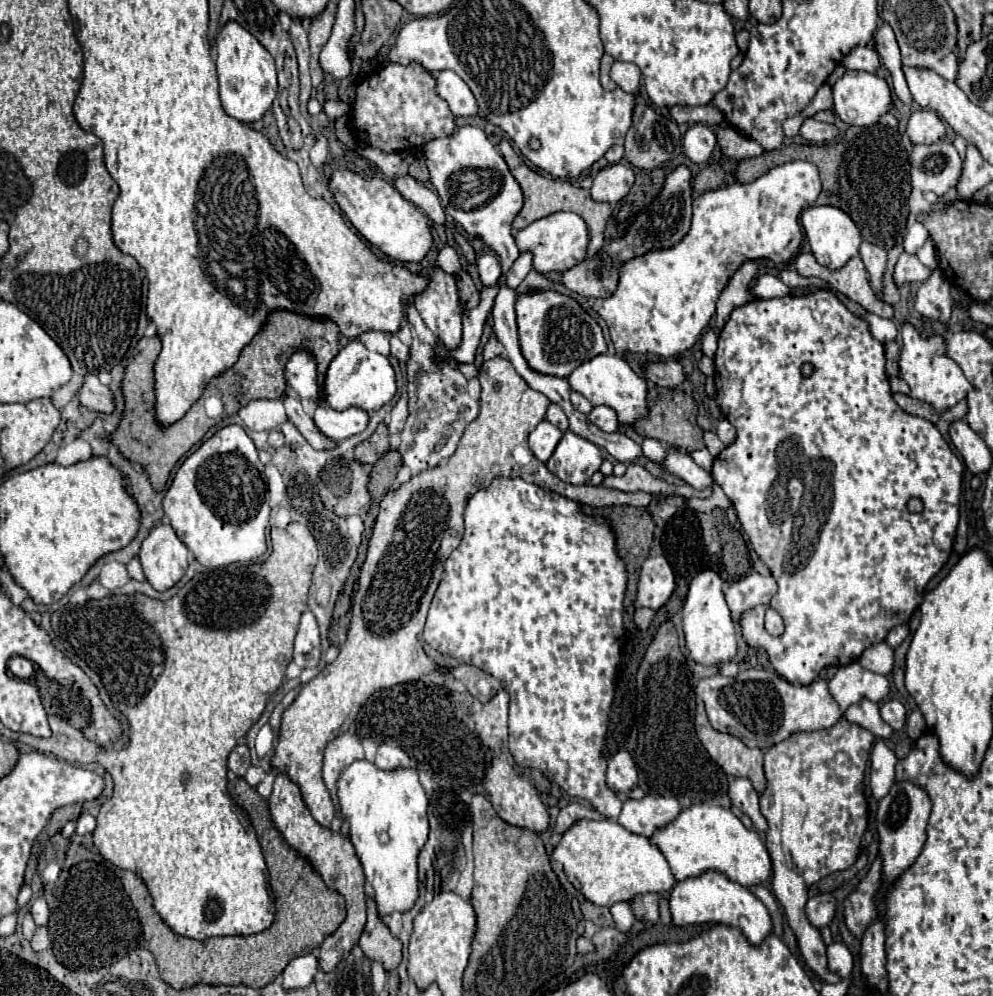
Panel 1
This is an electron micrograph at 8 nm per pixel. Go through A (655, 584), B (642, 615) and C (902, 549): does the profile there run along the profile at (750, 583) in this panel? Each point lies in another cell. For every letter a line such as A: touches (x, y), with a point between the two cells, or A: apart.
A: apart
B: apart
C: touches (776, 590)

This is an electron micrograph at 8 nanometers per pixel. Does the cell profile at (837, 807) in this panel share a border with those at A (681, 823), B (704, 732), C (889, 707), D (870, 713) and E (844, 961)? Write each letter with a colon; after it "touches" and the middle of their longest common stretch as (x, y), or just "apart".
A: touches (770, 858)
B: touches (764, 773)
C: apart
D: touches (860, 727)
E: touches (827, 965)

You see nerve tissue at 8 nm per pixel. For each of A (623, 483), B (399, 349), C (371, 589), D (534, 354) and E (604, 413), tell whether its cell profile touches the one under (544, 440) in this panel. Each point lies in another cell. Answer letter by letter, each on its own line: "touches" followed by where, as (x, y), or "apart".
A: apart
B: apart
C: touches (536, 426)
D: apart
E: apart

